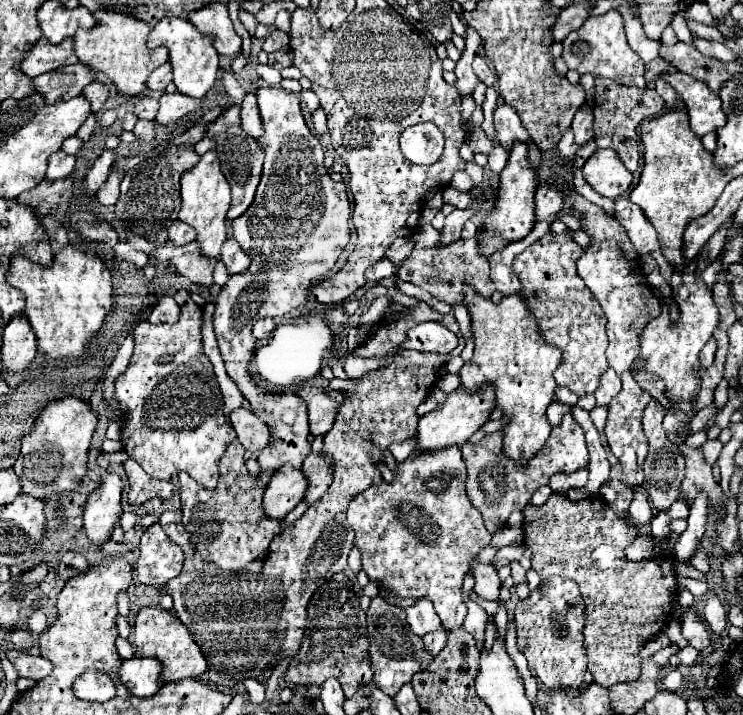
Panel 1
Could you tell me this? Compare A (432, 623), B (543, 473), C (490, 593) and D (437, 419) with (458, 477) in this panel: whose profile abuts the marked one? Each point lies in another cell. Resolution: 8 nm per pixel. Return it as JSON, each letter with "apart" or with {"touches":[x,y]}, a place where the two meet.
{"A":{"touches":[433,608]},"B":{"touches":[469,497]},"C":{"touches":[468,561]},"D":{"touches":[439,448]}}

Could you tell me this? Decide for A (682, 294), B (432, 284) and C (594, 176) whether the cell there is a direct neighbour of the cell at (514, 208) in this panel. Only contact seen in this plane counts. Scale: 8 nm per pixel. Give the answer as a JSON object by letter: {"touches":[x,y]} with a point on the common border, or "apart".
{"A":"apart","B":{"touches":[480,248]},"C":"apart"}

